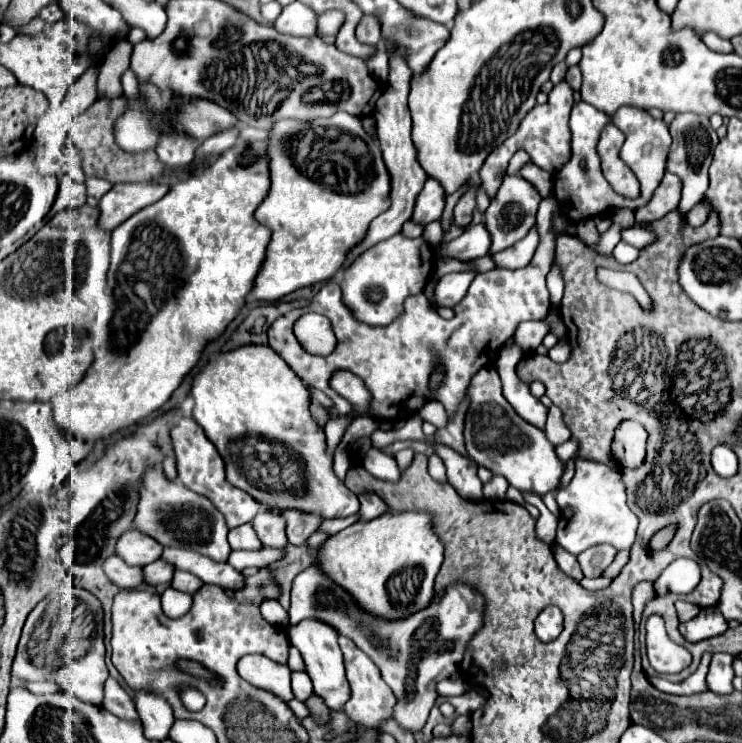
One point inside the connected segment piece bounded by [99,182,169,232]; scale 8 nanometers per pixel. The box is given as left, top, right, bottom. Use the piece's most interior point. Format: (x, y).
(123, 200)

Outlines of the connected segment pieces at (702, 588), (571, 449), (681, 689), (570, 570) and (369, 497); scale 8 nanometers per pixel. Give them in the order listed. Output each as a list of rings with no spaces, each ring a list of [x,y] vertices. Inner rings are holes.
[[[699,561],[701,570],[701,582],[699,586],[691,592],[691,594],[679,595],[683,600],[687,602],[693,602],[701,608],[711,608],[719,602],[719,594],[721,594],[721,586],[723,586],[723,580],[713,574],[711,570],[707,570],[707,565],[705,562]]]
[[[569,438],[561,446],[557,446],[557,454],[561,460],[573,460],[577,454],[577,448],[579,448],[579,442],[575,442],[575,438]]]
[[[705,652],[701,658],[701,664],[693,676],[683,680],[681,684],[671,684],[669,680],[655,680],[651,678],[651,684],[665,692],[665,694],[675,694],[675,696],[691,696],[691,694],[701,694],[707,692],[707,670],[711,662],[711,652]]]
[[[553,546],[553,554],[555,554],[555,560],[557,560],[557,566],[567,574],[567,576],[571,576],[573,580],[581,580],[583,578],[583,574],[581,574],[581,568],[579,568],[579,562],[577,562],[577,558],[573,556],[573,554],[569,554],[567,550],[563,550],[561,546]]]
[[[363,492],[363,494],[359,494],[359,502],[361,502],[361,510],[359,510],[361,520],[373,520],[373,518],[377,518],[383,512],[389,510],[389,506],[385,504],[385,500],[381,496],[377,496],[375,492]]]

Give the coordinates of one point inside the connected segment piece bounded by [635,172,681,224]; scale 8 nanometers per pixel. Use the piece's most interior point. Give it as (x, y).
(667, 196)

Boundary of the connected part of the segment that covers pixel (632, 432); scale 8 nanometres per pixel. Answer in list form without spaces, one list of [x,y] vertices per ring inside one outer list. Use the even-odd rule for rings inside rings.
[[[621,422],[613,438],[613,460],[621,468],[637,468],[645,460],[645,442],[647,432],[639,422]]]

